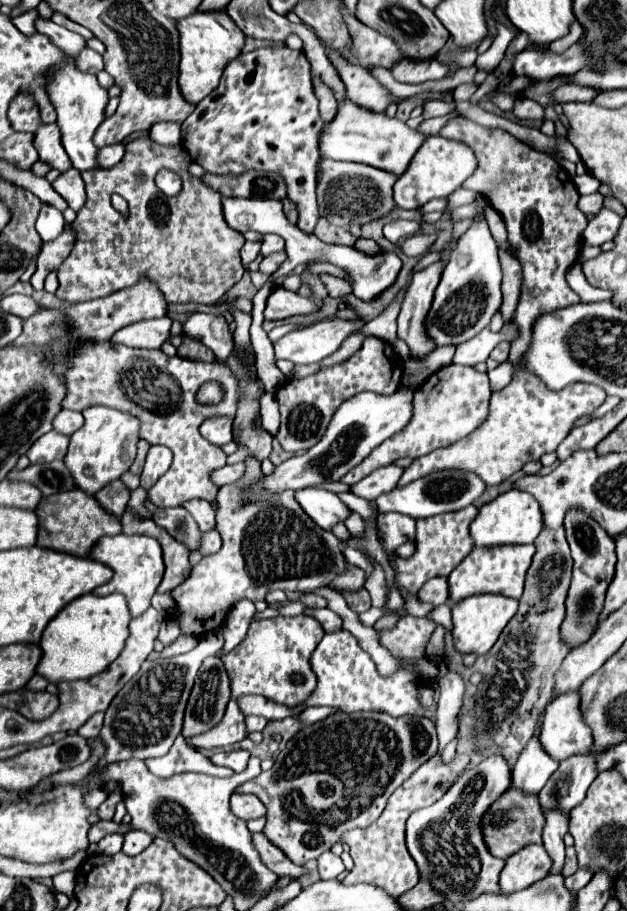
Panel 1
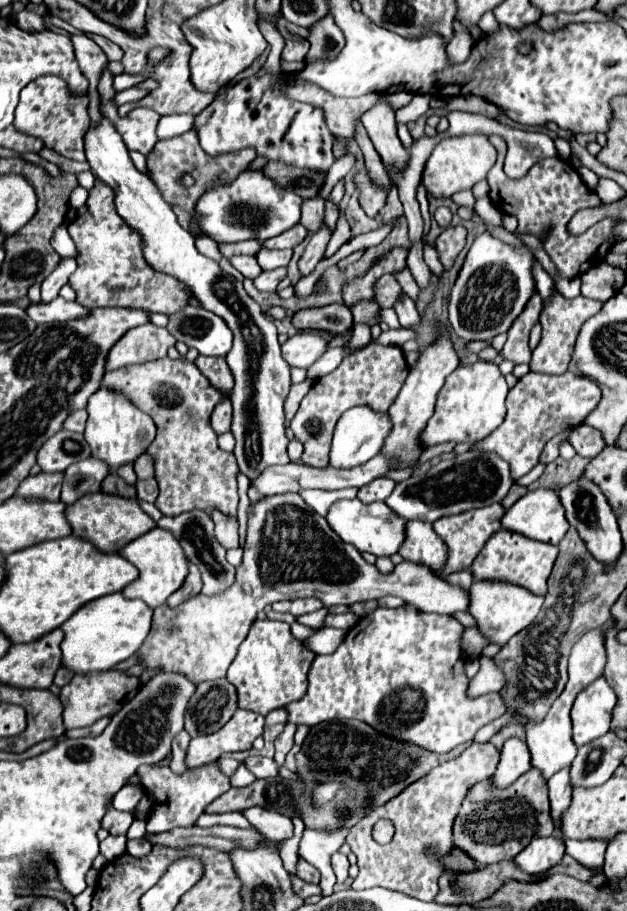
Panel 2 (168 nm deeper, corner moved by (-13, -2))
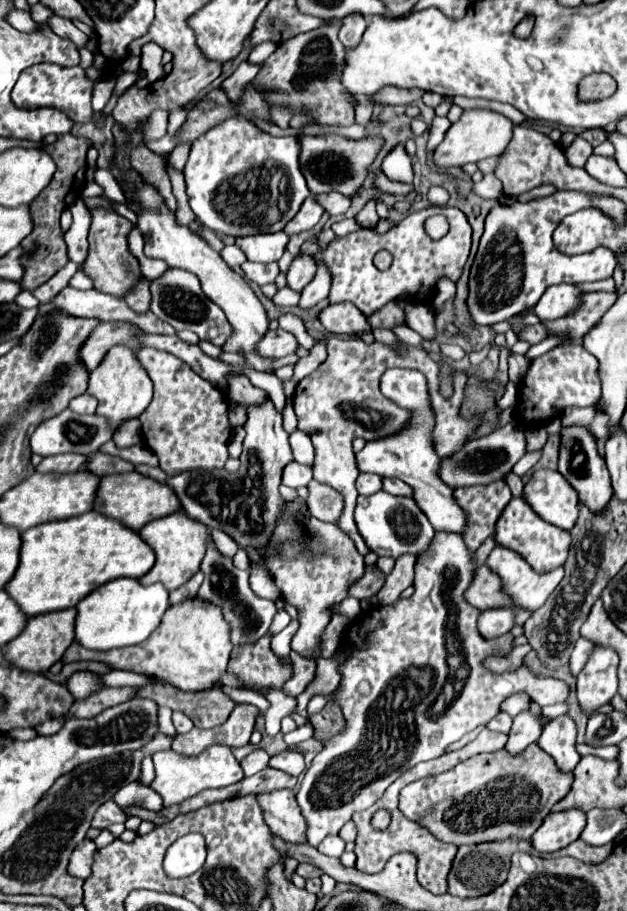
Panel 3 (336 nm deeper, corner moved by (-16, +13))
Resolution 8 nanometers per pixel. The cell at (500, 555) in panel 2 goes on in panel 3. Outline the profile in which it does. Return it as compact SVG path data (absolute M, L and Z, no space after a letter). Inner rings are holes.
M518 497L518 499L512 499L510 505L506 505L506 509L502 511L502 515L500 515L498 523L496 523L494 541L496 541L496 545L506 547L506 549L518 553L520 557L524 557L534 571L548 573L548 571L558 569L558 567L564 565L572 537L570 537L568 531L558 529L558 527L546 523L544 519L540 519L528 507L528 503L524 503L524 499Z

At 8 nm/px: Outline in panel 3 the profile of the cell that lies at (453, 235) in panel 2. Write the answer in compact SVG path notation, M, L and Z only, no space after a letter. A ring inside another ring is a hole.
M428 207L418 213L406 215L398 225L390 227L382 235L374 233L372 229L360 229L346 237L336 237L328 245L328 249L316 253L314 259L324 261L332 273L332 289L328 295L330 303L350 301L364 315L370 315L376 309L380 309L382 305L386 305L388 301L398 299L402 293L410 293L416 301L430 303L430 295L434 293L436 283L442 275L450 277L452 281L456 281L460 277L462 267L470 253L470 235L472 235L470 223L468 223L466 215L460 213L460 209ZM432 215L444 215L450 223L448 235L444 235L438 241L430 239L428 233L424 231L424 221ZM382 249L386 249L394 257L392 267L386 271L376 269L376 265L372 263L374 255Z

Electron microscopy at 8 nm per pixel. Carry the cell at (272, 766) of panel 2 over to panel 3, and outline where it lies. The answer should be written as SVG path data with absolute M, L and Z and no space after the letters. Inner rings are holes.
M284 749L284 751L270 757L270 767L280 769L288 775L300 775L304 771L304 757L298 751Z

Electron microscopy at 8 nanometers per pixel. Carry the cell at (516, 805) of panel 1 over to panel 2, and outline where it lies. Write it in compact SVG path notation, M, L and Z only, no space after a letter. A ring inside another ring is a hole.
M531 768L509 788L489 788L489 778L469 788L457 820L453 820L453 844L465 848L477 864L487 866L501 860L513 860L533 838L551 836L553 820L547 798L547 780Z

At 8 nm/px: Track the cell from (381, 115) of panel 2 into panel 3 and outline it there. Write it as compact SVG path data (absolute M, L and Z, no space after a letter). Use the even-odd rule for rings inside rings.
M396 145L382 163L382 171L394 179L394 181L404 181L404 183L412 183L412 165L410 165L410 155L406 153L404 145Z

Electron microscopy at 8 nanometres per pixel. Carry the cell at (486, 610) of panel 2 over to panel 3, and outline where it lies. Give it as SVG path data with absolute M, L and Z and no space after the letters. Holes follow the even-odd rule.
M494 547L492 553L486 559L486 565L500 577L502 593L512 599L516 609L526 609L526 611L540 609L540 605L544 605L544 601L548 599L552 589L556 589L556 585L564 577L564 569L562 567L558 567L558 569L554 569L550 573L536 573L520 555L516 555L514 551L508 551L504 547Z

